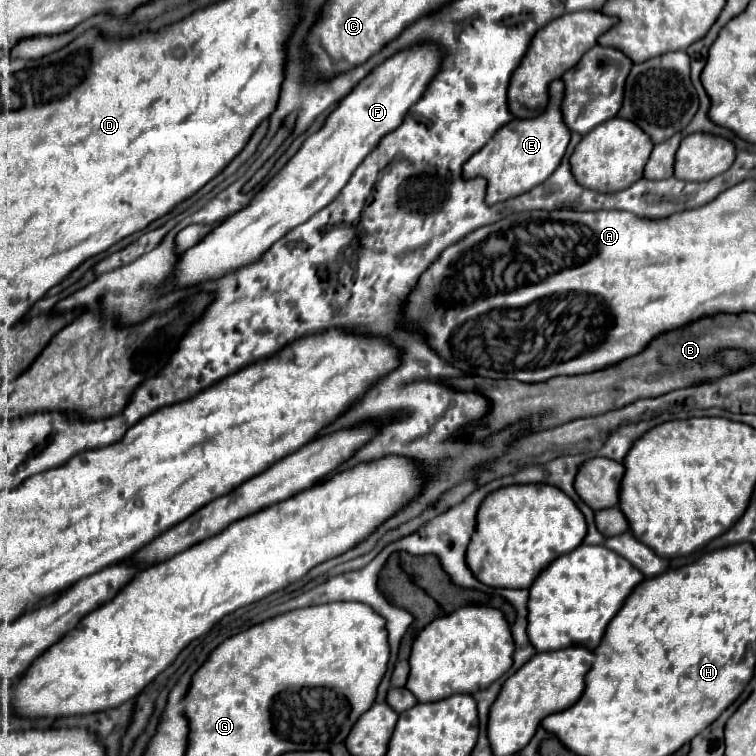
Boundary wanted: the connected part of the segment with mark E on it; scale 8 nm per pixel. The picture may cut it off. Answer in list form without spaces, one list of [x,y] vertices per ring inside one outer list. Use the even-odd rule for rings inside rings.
[[[553,80],[549,86],[549,104],[541,116],[511,120],[509,124],[499,128],[493,140],[487,142],[477,154],[473,154],[469,162],[463,166],[463,178],[483,176],[489,182],[485,196],[485,202],[489,206],[529,192],[555,172],[561,158],[565,156],[571,138],[571,132],[567,132],[567,126],[563,124],[563,112],[559,112],[561,102],[563,80]]]

